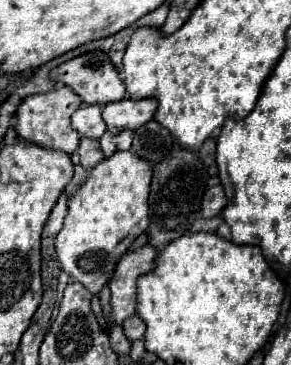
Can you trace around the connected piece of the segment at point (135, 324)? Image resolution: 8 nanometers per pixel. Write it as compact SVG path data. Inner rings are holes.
M138 315L128 317L128 319L122 323L122 327L124 327L124 333L126 333L126 337L128 337L130 341L142 339L142 337L144 337L144 331L146 331L146 323L144 323Z

